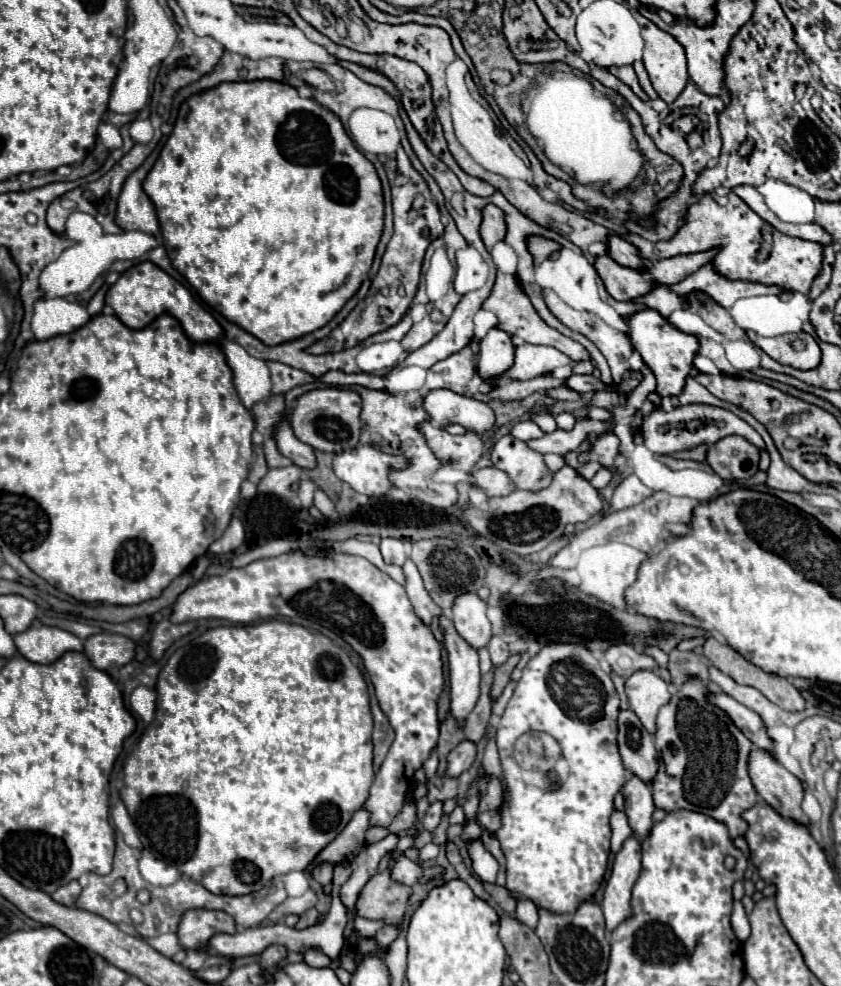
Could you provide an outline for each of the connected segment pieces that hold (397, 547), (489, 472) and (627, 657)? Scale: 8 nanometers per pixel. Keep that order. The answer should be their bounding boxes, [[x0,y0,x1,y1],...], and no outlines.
[[381,538,407,566],[473,466,515,496],[605,646,657,676]]

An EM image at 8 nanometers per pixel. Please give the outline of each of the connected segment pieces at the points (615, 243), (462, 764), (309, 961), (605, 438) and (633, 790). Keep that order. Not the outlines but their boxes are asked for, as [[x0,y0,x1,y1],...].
[[607,234,643,268],[447,740,477,776],[303,950,331,968],[593,432,619,468],[621,776,655,840]]

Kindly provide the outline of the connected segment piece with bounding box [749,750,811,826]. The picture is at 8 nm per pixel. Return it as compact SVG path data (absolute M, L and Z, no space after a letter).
M751 752L749 776L757 794L765 802L769 802L773 810L781 810L781 814L789 814L789 818L797 818L797 822L805 822L805 826L811 826L809 818L801 810L801 802L805 796L801 782L791 772L787 772L769 752Z

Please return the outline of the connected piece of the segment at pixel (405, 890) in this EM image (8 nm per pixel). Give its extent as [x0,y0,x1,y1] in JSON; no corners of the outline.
[355,870,411,924]

